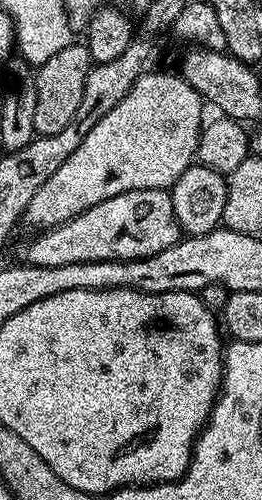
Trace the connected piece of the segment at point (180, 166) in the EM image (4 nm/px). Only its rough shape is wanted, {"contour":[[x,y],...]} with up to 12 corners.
{"contour":[[153,70],[39,185],[33,229],[194,166],[201,95]]}

